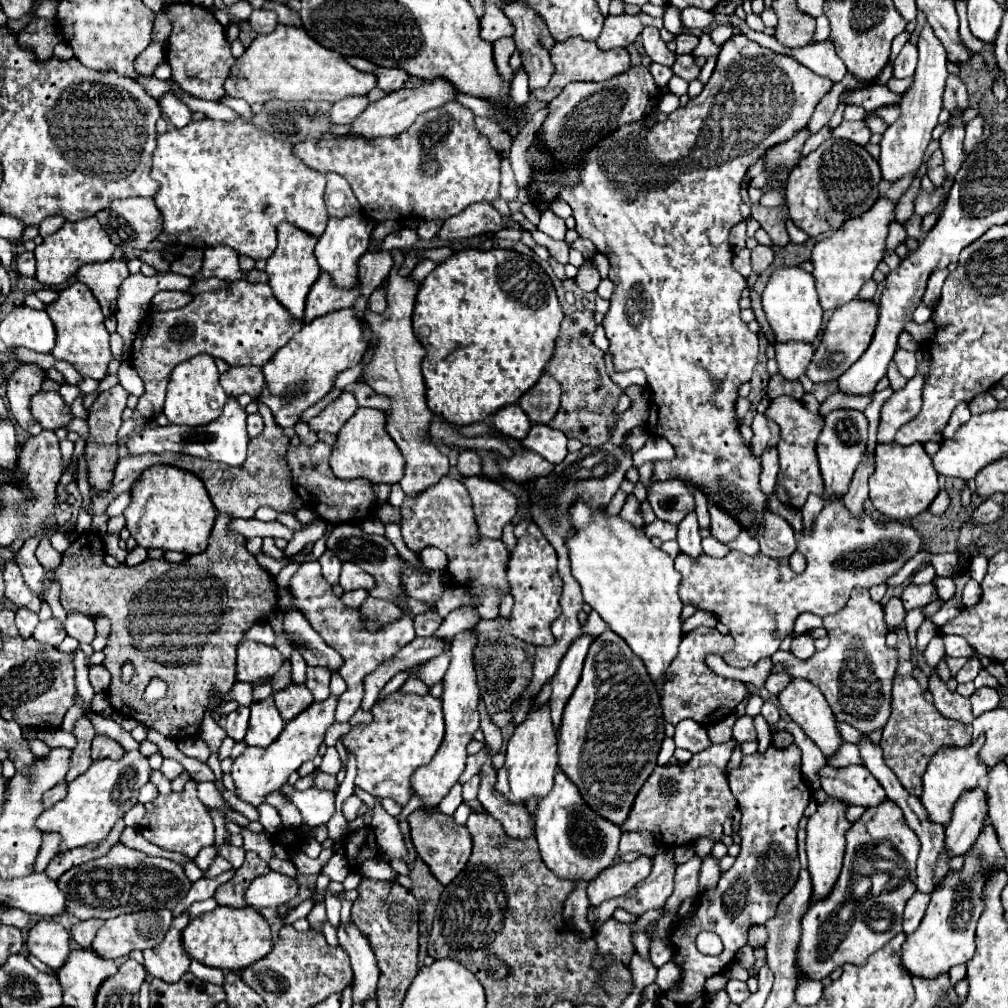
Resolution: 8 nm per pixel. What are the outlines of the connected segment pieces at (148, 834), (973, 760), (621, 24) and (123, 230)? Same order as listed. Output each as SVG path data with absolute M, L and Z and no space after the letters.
M190 780L188 784L185 784L182 792L172 792L168 796L158 794L152 802L148 802L146 816L140 822L140 834L148 842L152 842L164 850L170 850L170 852L180 852L180 854L188 856L190 860L194 860L196 854L204 846L214 844L214 824L208 814L208 808L200 802L200 798L196 794L196 782Z
M980 736L974 744L968 744L964 748L942 748L942 752L938 752L930 760L928 770L922 776L922 794L920 794L920 802L926 808L928 820L932 820L936 824L942 824L942 826L948 824L956 800L964 792L968 792L972 788L978 788L982 784L982 780L986 778L988 770L978 758L980 744L984 744L984 736Z
M640 12L638 16L630 16L630 14L608 16L604 20L604 28L602 28L596 44L600 50L628 48L646 26L661 29L663 28L663 19L653 18L644 12Z
M152 198L114 200L96 218L116 246L146 250L162 232L162 214Z

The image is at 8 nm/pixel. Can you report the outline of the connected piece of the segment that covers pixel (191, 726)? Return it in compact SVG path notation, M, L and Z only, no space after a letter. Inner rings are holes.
M218 516L206 552L188 556L178 564L164 558L148 558L138 566L112 568L102 560L102 540L96 534L80 534L64 552L62 564L56 568L56 576L62 586L60 602L66 610L78 610L90 618L108 616L112 620L112 632L108 646L104 648L104 666L112 674L112 684L108 688L108 700L112 708L122 716L134 718L172 740L182 740L200 732L210 690L218 688L220 692L228 692L234 686L236 644L252 624L266 620L274 610L278 610L274 578L264 568L260 568L256 558L246 550L246 538L238 532L226 530L226 524L228 516ZM186 648L198 648L200 656L176 656ZM126 662L134 664L134 676L130 682L124 682L120 672ZM152 678L162 678L168 686L168 694L164 700L148 704L142 700L142 694Z

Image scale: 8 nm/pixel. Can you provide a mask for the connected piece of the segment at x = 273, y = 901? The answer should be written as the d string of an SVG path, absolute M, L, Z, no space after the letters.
M268 872L266 876L258 876L248 892L246 892L246 902L252 908L262 908L262 906L280 906L290 902L296 894L300 892L296 878L290 878L280 872Z

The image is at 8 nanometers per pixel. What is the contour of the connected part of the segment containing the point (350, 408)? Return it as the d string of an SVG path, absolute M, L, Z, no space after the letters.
M342 392L338 396L338 400L334 400L332 404L328 404L318 416L314 416L308 426L314 432L330 432L330 434L338 434L340 428L352 418L352 414L356 412L358 402L354 398L354 394L350 392Z

